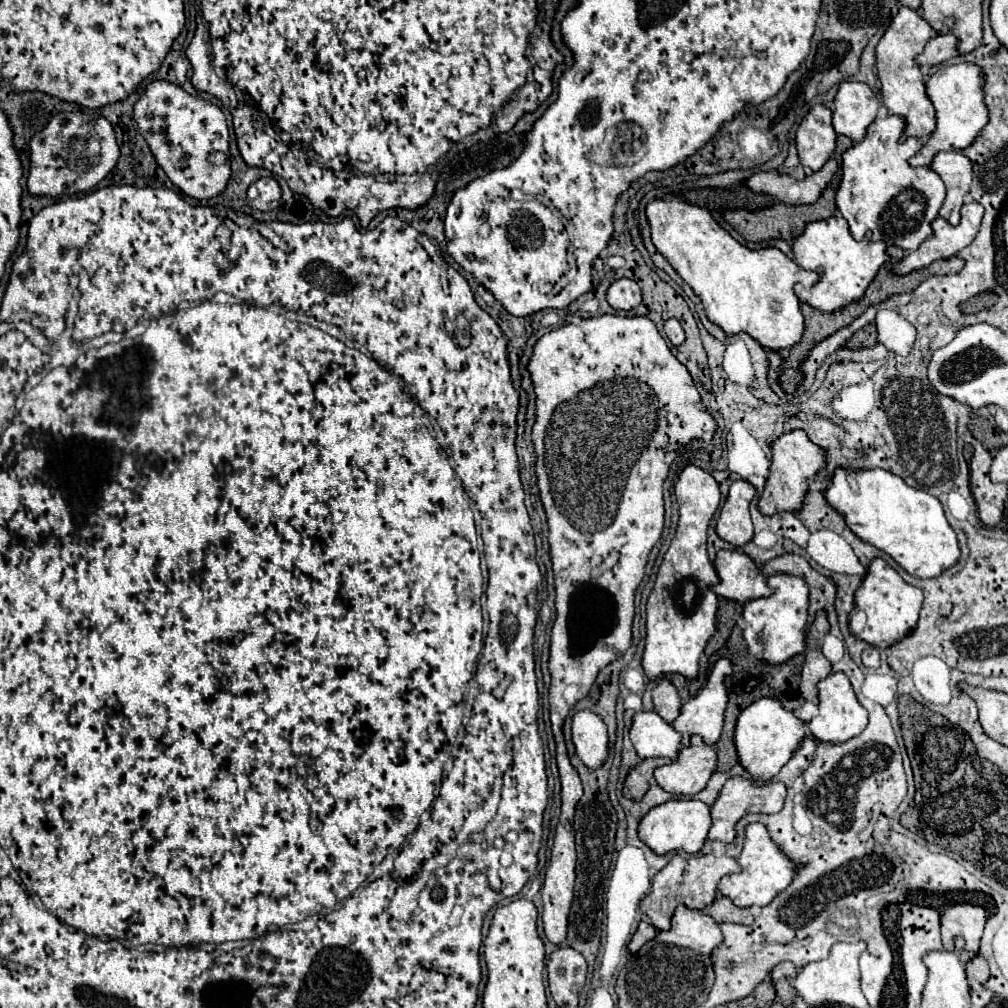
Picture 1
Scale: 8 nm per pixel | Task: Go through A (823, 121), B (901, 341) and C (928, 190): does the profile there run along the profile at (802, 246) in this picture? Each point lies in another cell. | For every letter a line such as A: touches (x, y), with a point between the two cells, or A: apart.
A: apart
B: apart
C: touches (852, 235)

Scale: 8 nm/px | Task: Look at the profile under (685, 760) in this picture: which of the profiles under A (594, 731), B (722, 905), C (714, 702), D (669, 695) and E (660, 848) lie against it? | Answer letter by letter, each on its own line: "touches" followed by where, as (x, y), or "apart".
A: apart
B: apart
C: touches (700, 737)
D: apart
E: touches (686, 797)

